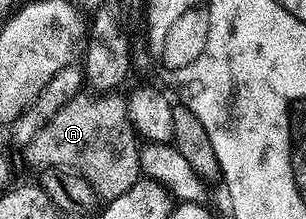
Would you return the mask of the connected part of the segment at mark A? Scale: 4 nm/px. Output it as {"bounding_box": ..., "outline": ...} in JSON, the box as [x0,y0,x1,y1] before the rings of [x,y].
{"bounding_box":[23,92,142,200],"outline":[[[82,92],[72,98],[24,147],[23,154],[34,168],[77,166],[89,186],[102,200],[118,198],[142,177],[139,135],[129,119],[129,104],[117,92]]]}

